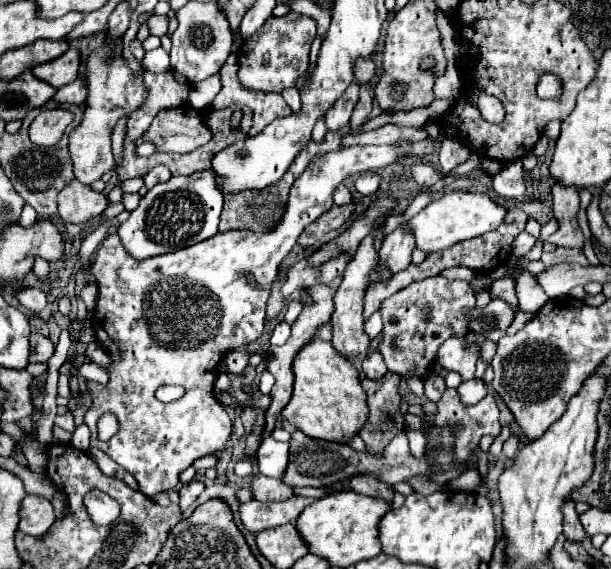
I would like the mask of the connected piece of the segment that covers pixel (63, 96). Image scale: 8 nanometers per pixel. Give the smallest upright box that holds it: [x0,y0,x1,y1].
[53,77,87,103]

